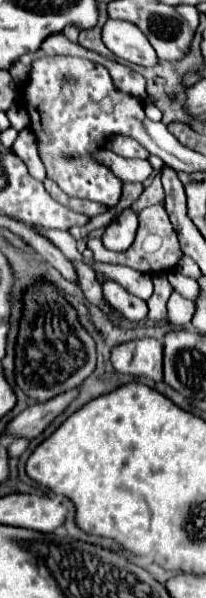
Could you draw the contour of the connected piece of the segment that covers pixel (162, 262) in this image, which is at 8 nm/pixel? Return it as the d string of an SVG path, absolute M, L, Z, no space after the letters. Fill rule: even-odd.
M152 205L152 207L146 207L138 213L138 231L136 231L136 239L132 243L132 247L128 247L126 251L110 251L104 247L102 239L100 237L92 237L88 239L88 247L92 249L94 253L94 259L96 261L102 261L102 263L120 263L120 265L128 265L140 273L160 273L160 271L166 271L166 269L174 269L182 251L180 251L180 245L178 245L178 239L176 239L176 231L172 229L172 223L166 215L166 209L162 205Z

